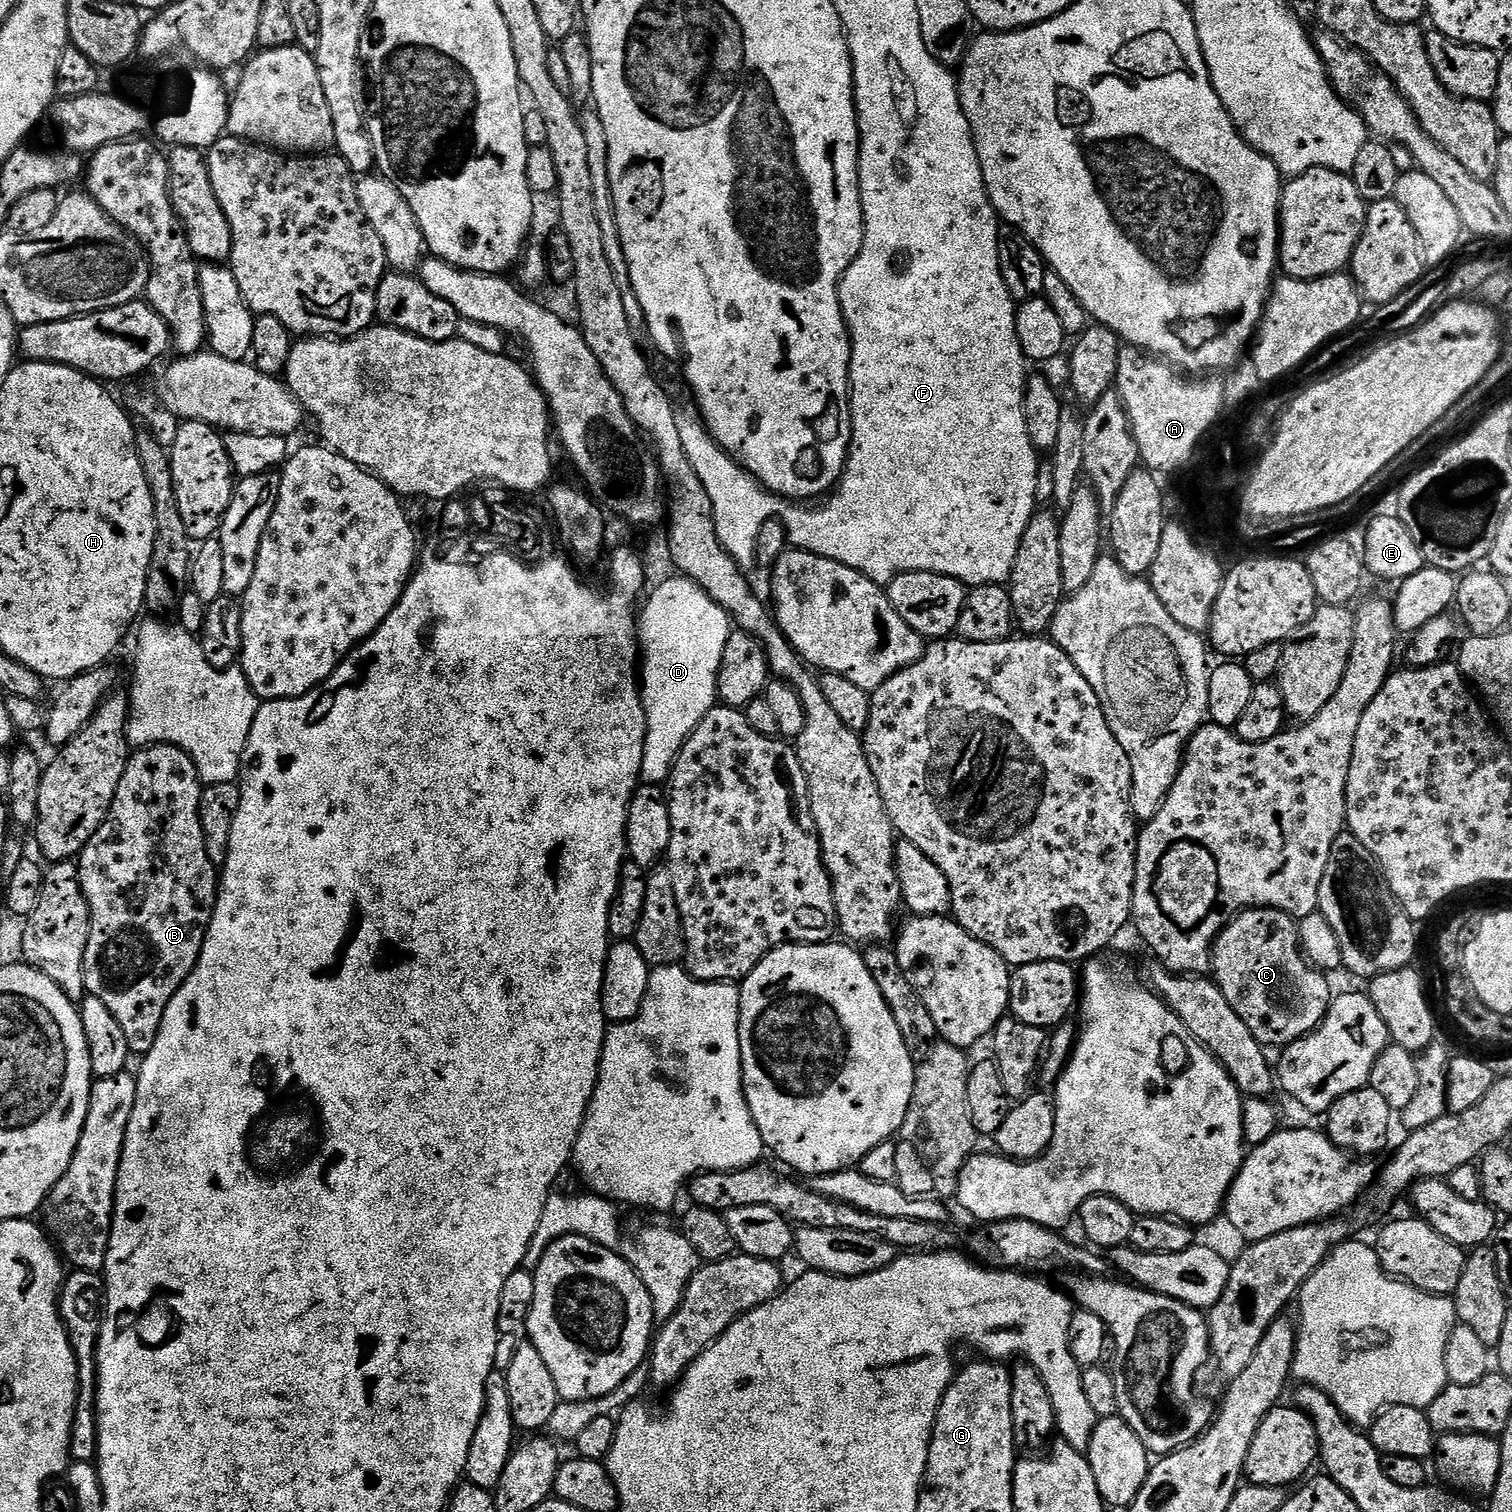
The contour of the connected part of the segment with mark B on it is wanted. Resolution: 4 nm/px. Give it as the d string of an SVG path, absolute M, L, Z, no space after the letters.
M149 744L147 748L133 751L128 758L125 773L118 783L117 793L114 794L113 804L109 808L109 814L89 840L78 857L80 870L80 885L82 894L88 903L88 909L92 915L92 929L88 935L86 946L86 958L84 959L84 987L87 995L102 998L106 1006L110 1006L110 1014L118 1018L118 1026L122 1026L122 1034L126 1034L129 1053L138 1054L137 1057L147 1056L158 1038L158 1030L162 1026L162 1018L166 1014L166 1006L178 994L180 987L186 982L186 978L196 969L196 963L200 957L200 951L204 945L204 939L208 933L208 927L212 916L216 912L216 898L218 895L218 868L212 863L210 854L206 850L206 838L202 828L200 817L200 803L205 785L200 779L196 763L191 754L182 751L173 744Z

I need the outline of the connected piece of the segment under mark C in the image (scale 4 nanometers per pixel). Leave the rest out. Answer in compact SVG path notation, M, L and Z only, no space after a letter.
M1245 908L1229 919L1212 944L1210 976L1222 994L1226 994L1226 1002L1234 1006L1234 1014L1250 1026L1250 1034L1265 1046L1287 1046L1308 1036L1324 1021L1334 999L1334 991L1328 985L1329 977L1309 963L1301 948L1297 921L1277 908Z

